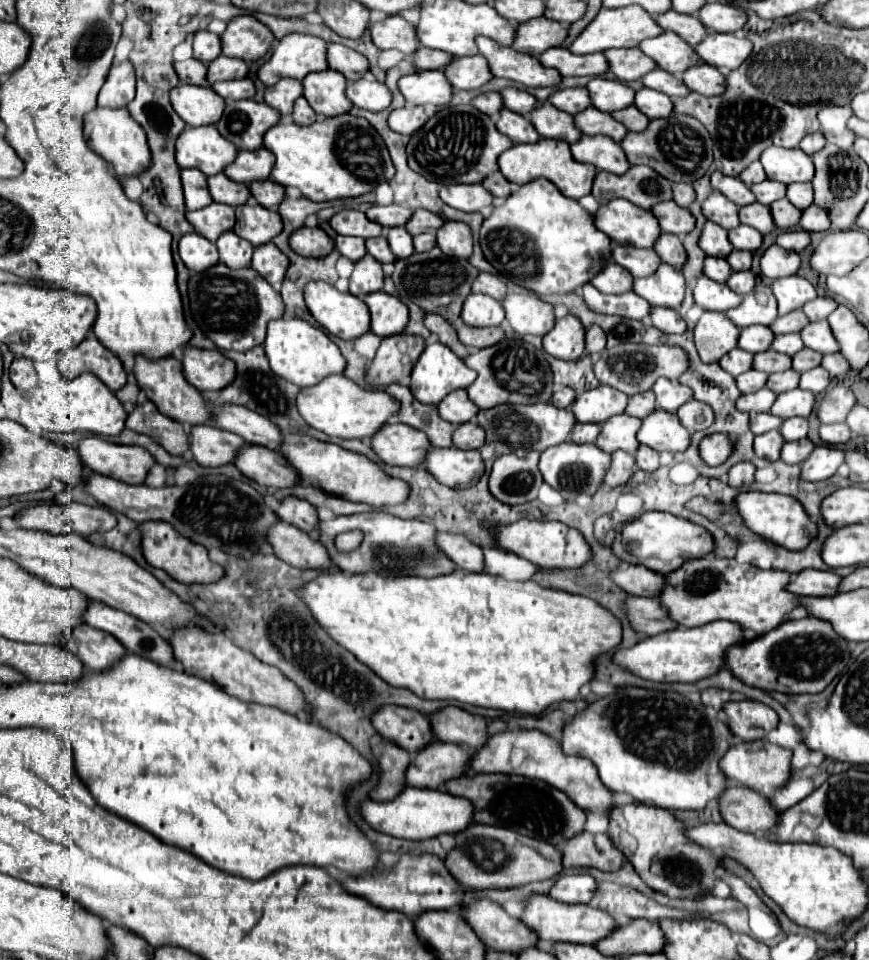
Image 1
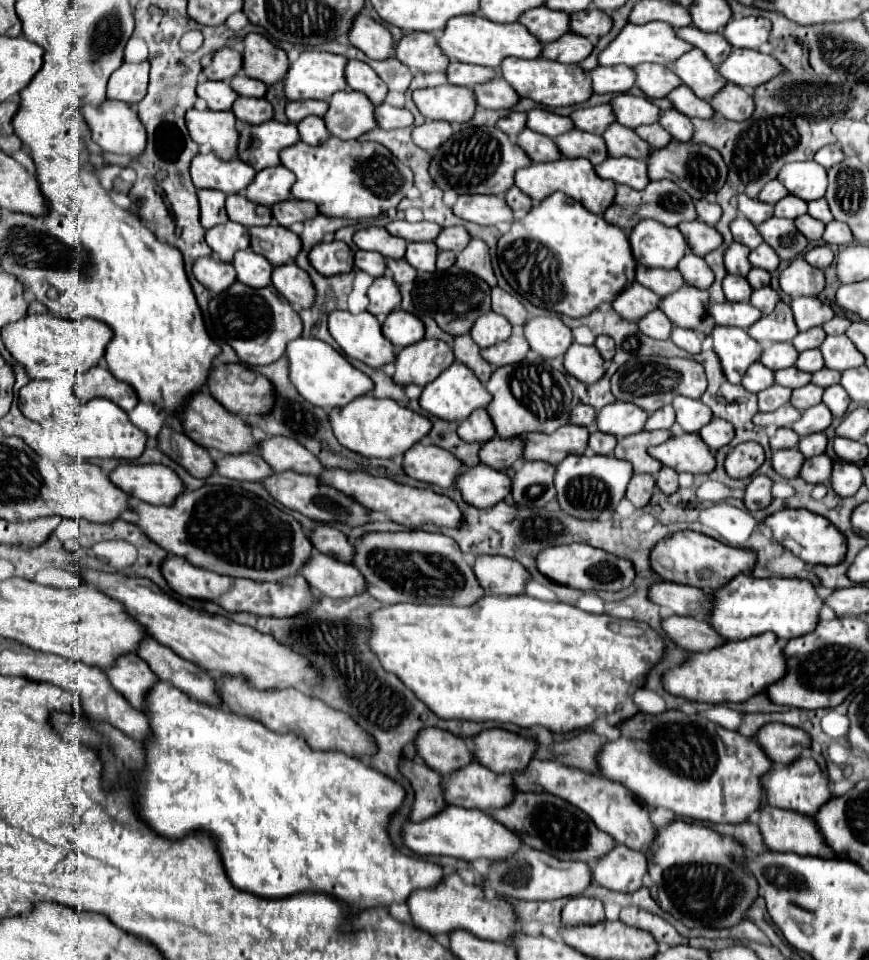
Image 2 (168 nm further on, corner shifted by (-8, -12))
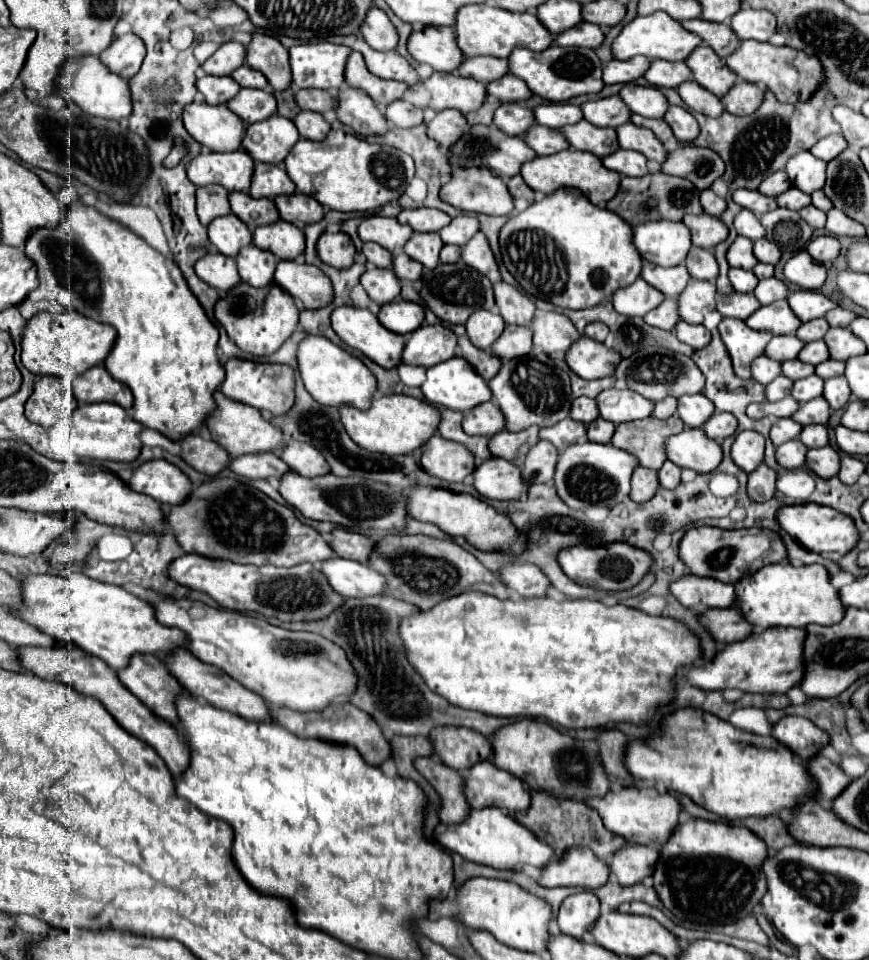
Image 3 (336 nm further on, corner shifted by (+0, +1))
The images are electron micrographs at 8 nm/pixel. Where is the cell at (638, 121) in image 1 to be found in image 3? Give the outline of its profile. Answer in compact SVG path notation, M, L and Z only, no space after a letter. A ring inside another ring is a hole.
M633 115L631 117L631 121L635 123L635 125L639 125L639 127L647 127L647 129L651 129L655 135L657 135L657 139L659 141L669 141L671 137L673 137L673 131L671 131L671 127L663 121L663 119L645 119L645 117L639 117L639 115Z

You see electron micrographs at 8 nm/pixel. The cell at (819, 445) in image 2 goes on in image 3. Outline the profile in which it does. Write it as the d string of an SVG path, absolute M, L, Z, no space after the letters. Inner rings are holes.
M807 425L807 427L803 427L799 439L801 439L809 449L825 447L825 445L829 445L829 431L827 431L827 427L823 427L823 425Z

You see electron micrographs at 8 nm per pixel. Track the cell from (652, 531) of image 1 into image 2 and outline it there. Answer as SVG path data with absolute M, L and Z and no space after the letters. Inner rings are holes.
M683 530L683 532L673 532L667 538L659 540L649 552L649 562L653 572L659 574L663 580L695 586L701 590L705 590L705 582L707 582L707 588L713 590L717 586L723 586L729 578L741 572L751 572L755 564L755 554L749 550L727 546L705 534Z

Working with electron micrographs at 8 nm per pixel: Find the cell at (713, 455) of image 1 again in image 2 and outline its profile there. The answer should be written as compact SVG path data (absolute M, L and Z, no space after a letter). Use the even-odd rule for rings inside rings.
M743 442L735 446L725 458L725 472L731 478L751 476L765 460L765 452L757 442Z

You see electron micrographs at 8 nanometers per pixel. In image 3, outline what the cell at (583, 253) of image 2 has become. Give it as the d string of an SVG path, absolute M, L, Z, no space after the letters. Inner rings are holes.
M557 189L557 193L545 195L523 213L513 215L503 225L499 241L503 263L509 273L519 281L519 285L529 295L567 309L591 309L611 299L617 289L631 285L643 269L641 255L633 245L631 225L617 217L617 213L593 205L579 189Z

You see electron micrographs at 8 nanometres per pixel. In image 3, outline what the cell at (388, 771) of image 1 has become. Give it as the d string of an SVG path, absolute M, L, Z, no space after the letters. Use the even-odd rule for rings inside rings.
M419 757L415 761L417 771L435 787L435 791L443 799L443 809L441 809L441 821L447 825L455 825L465 821L469 815L471 805L467 803L465 797L465 779L459 771L447 767L441 763L437 757Z

